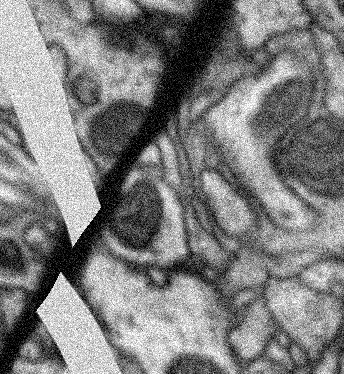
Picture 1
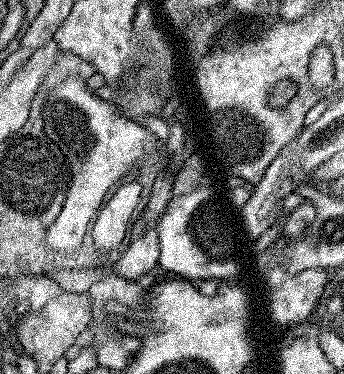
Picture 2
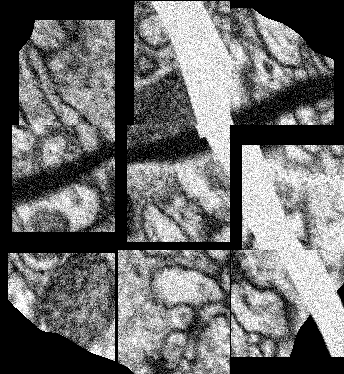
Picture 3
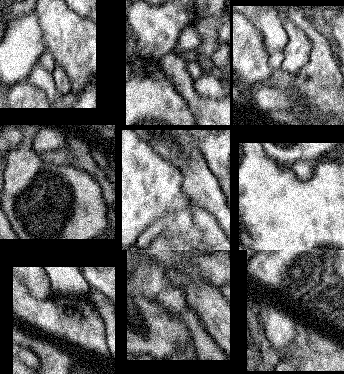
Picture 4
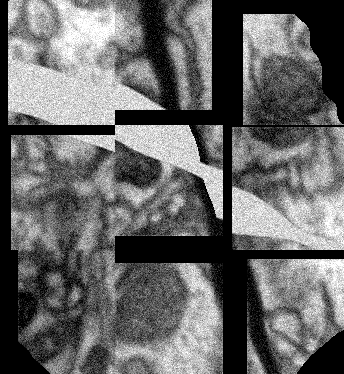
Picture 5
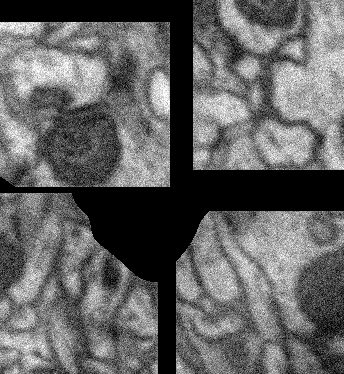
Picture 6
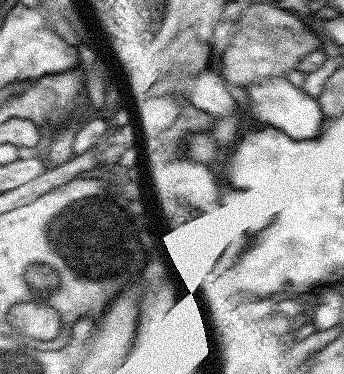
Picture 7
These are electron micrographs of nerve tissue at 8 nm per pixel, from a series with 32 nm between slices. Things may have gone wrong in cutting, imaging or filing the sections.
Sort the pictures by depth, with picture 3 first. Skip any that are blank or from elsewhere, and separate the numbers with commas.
3, 6, 7, 4, 1, 2, 5

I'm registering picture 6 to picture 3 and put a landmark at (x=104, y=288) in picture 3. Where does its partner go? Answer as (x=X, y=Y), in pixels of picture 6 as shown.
(x=106, y=139)

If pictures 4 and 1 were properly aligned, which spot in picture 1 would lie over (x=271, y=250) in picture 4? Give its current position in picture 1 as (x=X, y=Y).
(x=262, y=73)

